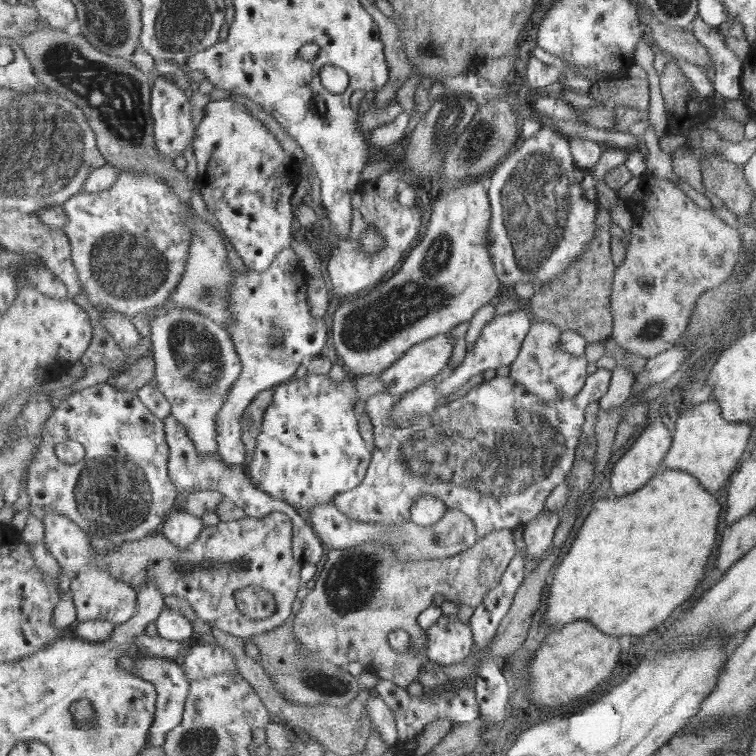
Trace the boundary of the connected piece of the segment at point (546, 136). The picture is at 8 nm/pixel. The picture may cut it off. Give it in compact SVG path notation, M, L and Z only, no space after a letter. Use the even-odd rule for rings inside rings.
M545 126L537 136L519 141L516 151L495 168L488 189L492 202L488 244L501 282L547 284L567 272L586 253L597 231L595 223L601 205L598 182L607 178L609 170L625 164L627 150L629 148L607 147L597 165L584 169L576 165L569 137L552 126Z

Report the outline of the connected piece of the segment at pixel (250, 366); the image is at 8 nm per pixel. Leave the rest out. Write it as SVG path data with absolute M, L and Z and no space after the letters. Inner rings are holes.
M289 247L282 250L274 260L274 264L263 273L259 271L248 270L246 273L234 271L234 281L230 286L232 292L232 326L227 330L232 334L233 342L242 358L243 370L239 380L229 390L223 411L218 416L218 452L223 457L223 462L227 465L243 466L247 460L247 450L241 440L243 436L243 413L254 401L259 393L271 387L277 387L286 383L295 377L295 372L303 364L305 358L310 358L314 363L319 360L321 350L327 344L327 326L321 318L311 314L311 306L307 300L307 282L311 278L310 273L303 266L302 258L295 252L295 249Z

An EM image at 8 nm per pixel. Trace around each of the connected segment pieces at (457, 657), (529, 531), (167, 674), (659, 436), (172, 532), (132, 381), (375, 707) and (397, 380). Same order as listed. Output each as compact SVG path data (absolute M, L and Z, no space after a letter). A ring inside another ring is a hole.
M444 614L434 624L428 634L428 649L425 650L426 661L450 667L467 659L475 648L474 631L469 623L462 622L458 615Z
M545 510L525 525L524 539L529 555L542 558L553 547L554 536L559 528L562 517L558 512Z
M139 651L134 652L132 657L135 660L135 674L152 682L158 690L156 717L149 733L149 743L154 747L160 747L166 743L167 735L183 722L186 703L190 697L191 680L186 677L186 671L183 670L179 659L155 657L150 654L144 657L144 655L144 651Z
M663 422L648 423L631 448L615 463L610 478L611 494L617 497L643 489L658 474L674 442L674 434Z
M173 511L161 526L160 531L171 542L185 550L200 538L203 529L201 517L197 518L197 516L185 511Z
M154 348L148 355L141 357L135 364L115 374L115 386L127 391L138 391L154 383L156 378L156 360Z
M371 696L367 705L372 718L373 728L376 728L377 732L379 732L381 739L387 745L387 750L391 751L400 742L393 709L385 703L381 696Z
M448 333L438 334L415 345L381 376L389 392L403 395L417 390L422 384L444 371L455 352Z

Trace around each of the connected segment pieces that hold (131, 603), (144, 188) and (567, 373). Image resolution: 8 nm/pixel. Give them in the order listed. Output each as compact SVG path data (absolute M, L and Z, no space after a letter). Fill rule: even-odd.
M48 514L42 523L46 548L62 569L74 574L68 587L74 591L78 621L105 619L116 625L123 625L137 614L138 591L132 584L119 580L107 566L98 565L92 560L94 557L90 534L83 527L62 514Z
M123 169L119 172L118 181L109 190L99 193L90 193L83 190L71 197L63 206L67 218L69 218L67 225L65 225L65 231L70 238L74 265L78 267L78 278L83 283L84 294L88 296L94 308L99 312L98 319L100 323L103 323L101 312L106 312L106 310L123 313L127 318L135 318L139 312L161 307L165 304L165 301L169 301L170 296L180 285L183 273L186 272L187 265L189 265L190 246L194 240L193 216L195 215L193 215L194 211L191 209L191 205L183 202L174 191L174 188L166 183L166 180L159 178L152 172L135 172L134 170Z
M534 318L530 333L522 344L517 360L514 360L513 364L509 366L509 376L547 402L573 398L580 393L589 377L587 375L589 366L587 366L588 358L586 355L575 356L566 350L562 350L561 338L563 332L554 324Z

